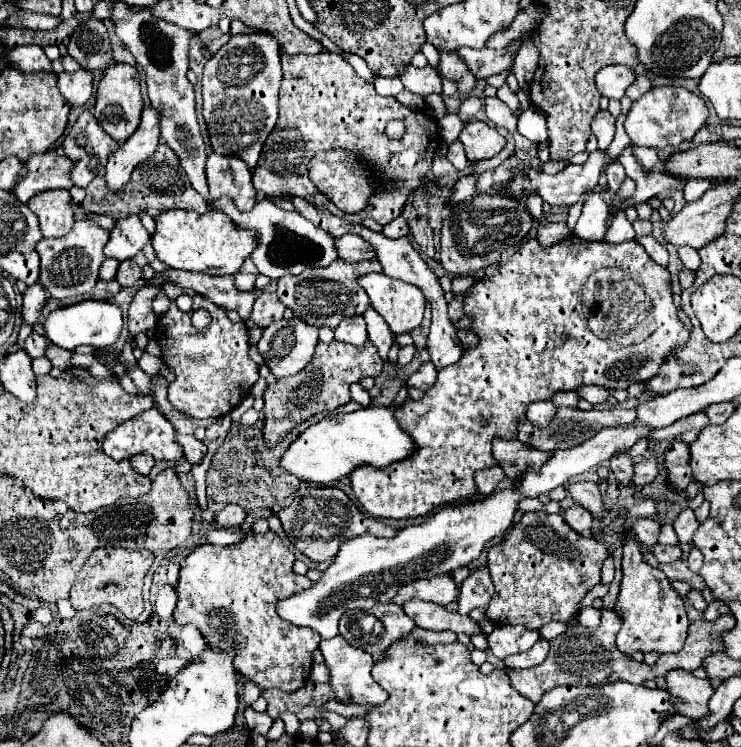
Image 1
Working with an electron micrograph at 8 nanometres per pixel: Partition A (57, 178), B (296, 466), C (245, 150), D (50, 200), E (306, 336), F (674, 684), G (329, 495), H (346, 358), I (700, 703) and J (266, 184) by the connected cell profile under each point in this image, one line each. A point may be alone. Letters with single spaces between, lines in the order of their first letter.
A
B
C
D
E
F I
G
H
J

